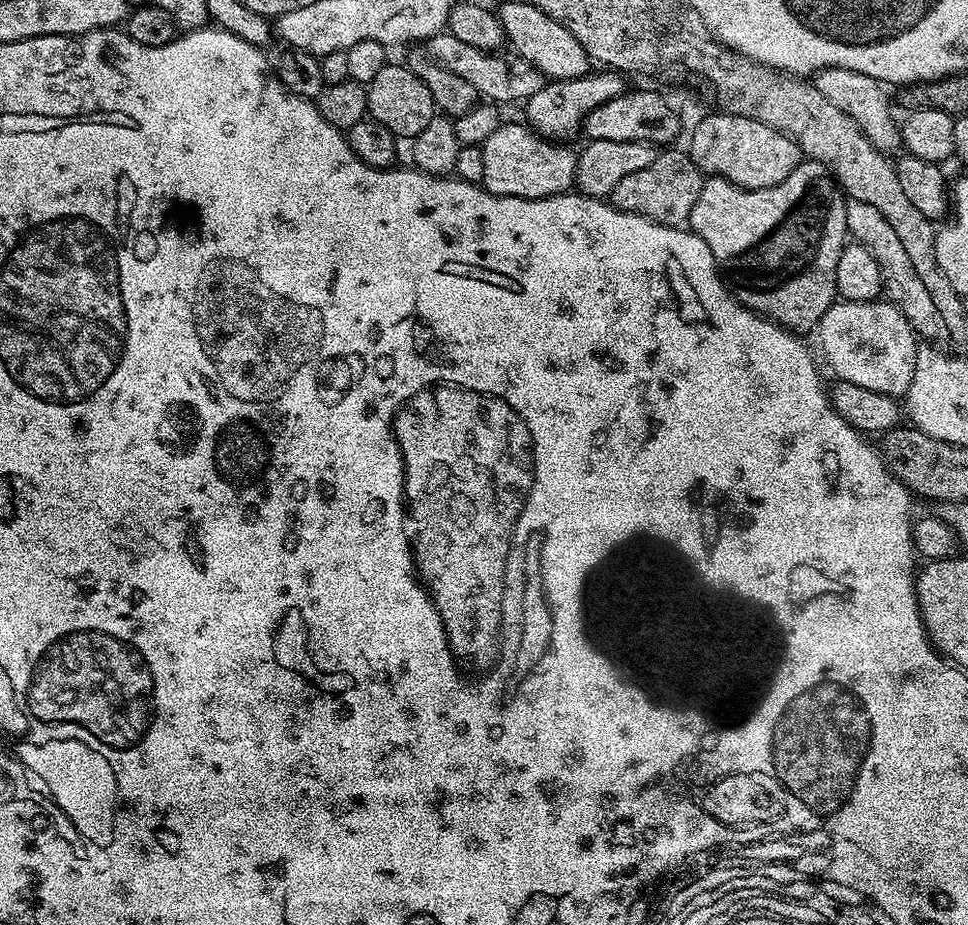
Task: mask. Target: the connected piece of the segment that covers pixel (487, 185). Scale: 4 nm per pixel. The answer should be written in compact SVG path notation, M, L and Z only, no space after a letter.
M501 123L490 138L482 145L482 163L486 170L482 187L495 196L513 196L514 198L550 198L551 196L562 196L576 183L576 158L577 153L571 152L571 147L561 146L559 143L544 140L536 135L527 123L520 124Z

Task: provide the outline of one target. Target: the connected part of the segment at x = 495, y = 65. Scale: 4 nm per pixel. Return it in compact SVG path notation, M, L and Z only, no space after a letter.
M447 30L437 32L435 36L429 36L426 41L426 51L428 56L446 70L466 78L485 101L495 102L500 106L516 103L519 105L521 102L526 102L534 94L538 94L538 90L542 90L546 82L544 75L534 66L530 66L530 62L526 62L522 57L515 54L504 57L500 56L504 54L484 52L478 46L469 46L461 39L454 38Z

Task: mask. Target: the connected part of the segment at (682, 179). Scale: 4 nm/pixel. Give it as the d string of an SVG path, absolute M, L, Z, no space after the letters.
M672 150L661 151L656 160L646 166L646 170L634 170L634 174L626 174L626 178L614 186L610 197L612 205L623 212L633 212L671 228L687 225L690 210L694 210L694 202L698 202L698 194L702 194L704 189L705 177L698 166L694 166L687 151L668 151Z

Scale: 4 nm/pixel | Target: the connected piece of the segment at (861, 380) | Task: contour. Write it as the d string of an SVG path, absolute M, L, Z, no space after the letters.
M881 298L870 302L834 302L818 325L820 348L828 355L836 380L854 382L866 390L903 397L914 378L918 337L902 310Z

